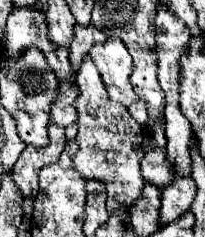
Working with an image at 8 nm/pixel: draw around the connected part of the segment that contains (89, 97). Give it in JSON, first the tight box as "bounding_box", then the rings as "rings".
{"bounding_box":[72,55,144,215],"rings":[[[88,55],[76,75],[76,83],[80,95],[74,103],[74,109],[78,113],[78,133],[76,133],[78,151],[72,157],[74,169],[86,181],[94,179],[106,185],[106,201],[108,201],[106,205],[110,215],[126,213],[128,207],[134,205],[134,201],[142,195],[144,189],[144,179],[140,175],[142,127],[130,117],[126,107],[108,99],[98,69],[94,69],[94,63],[90,61]]]}

